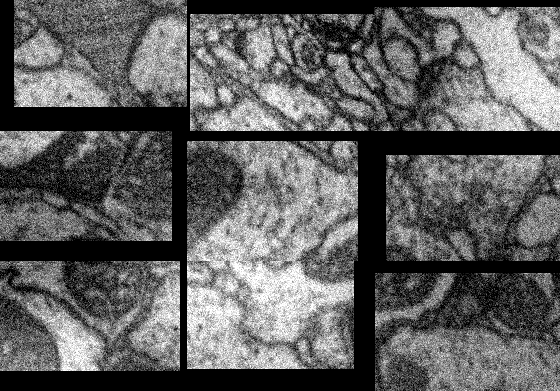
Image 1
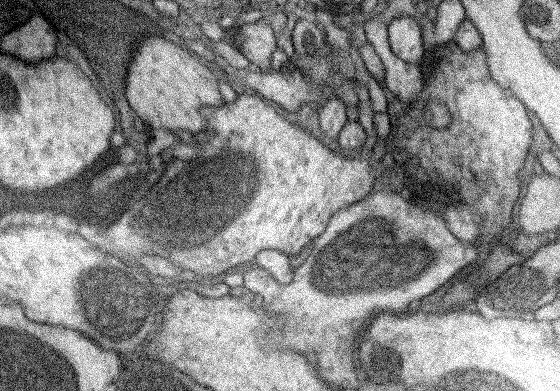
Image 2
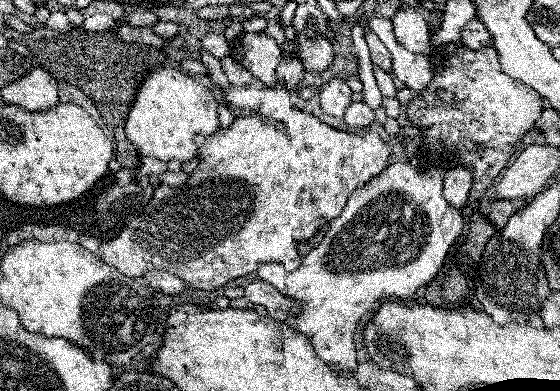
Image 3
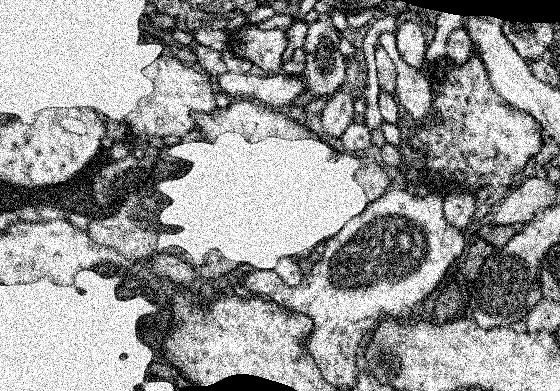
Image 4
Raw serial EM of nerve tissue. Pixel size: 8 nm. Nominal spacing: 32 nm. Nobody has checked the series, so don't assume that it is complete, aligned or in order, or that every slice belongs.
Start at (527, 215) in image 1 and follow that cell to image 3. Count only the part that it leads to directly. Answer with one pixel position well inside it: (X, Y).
(537, 164)

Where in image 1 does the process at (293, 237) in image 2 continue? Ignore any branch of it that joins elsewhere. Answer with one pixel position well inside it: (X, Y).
(227, 194)

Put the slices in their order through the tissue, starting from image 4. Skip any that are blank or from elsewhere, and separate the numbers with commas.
4, 3, 2, 1

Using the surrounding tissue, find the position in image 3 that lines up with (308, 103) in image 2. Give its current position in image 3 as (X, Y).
(307, 87)

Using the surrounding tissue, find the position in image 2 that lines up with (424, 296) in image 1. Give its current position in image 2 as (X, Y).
(411, 283)

